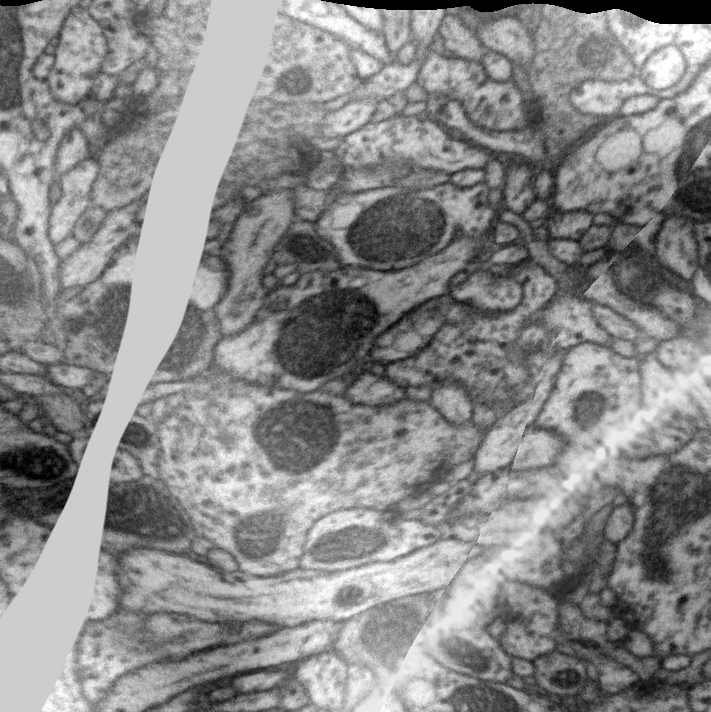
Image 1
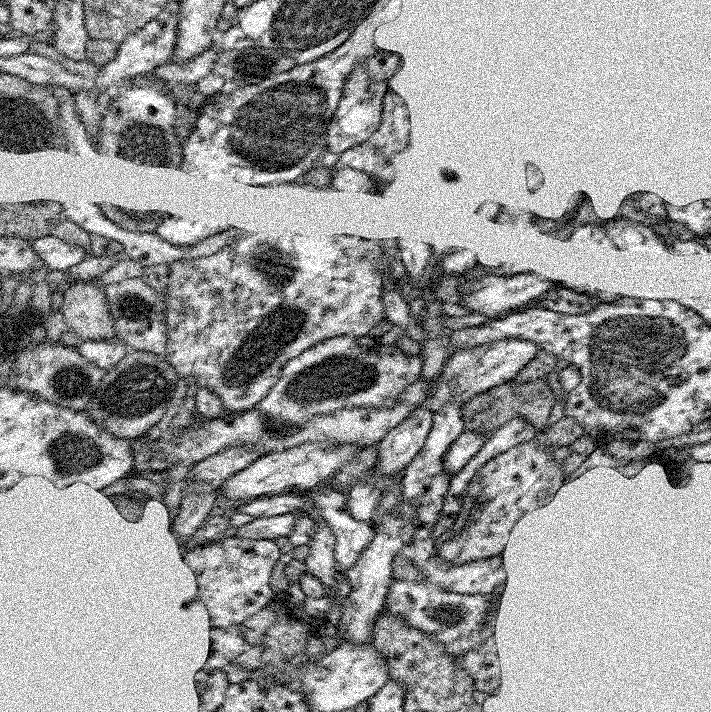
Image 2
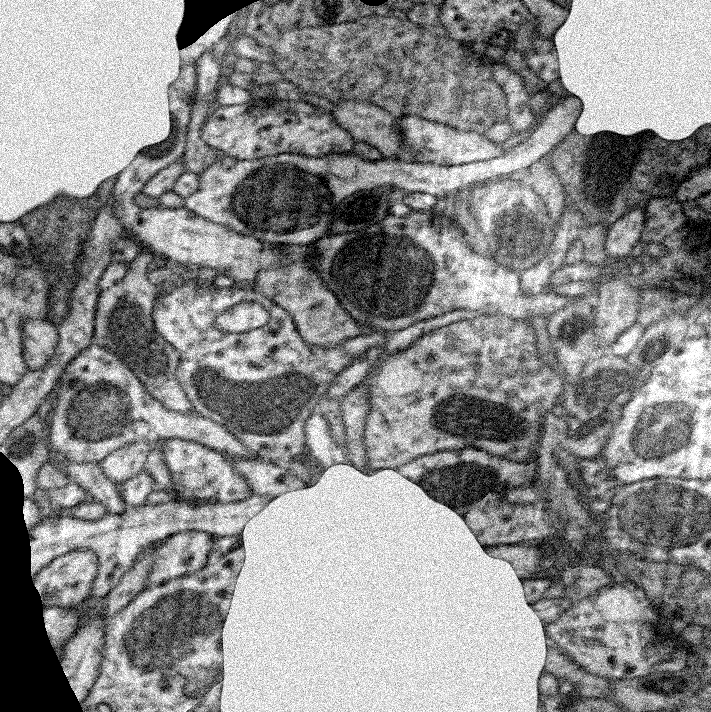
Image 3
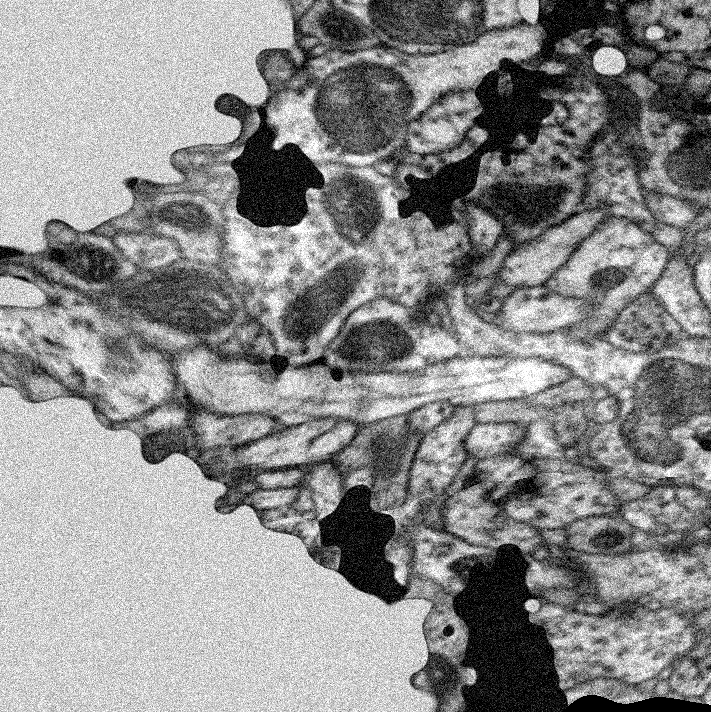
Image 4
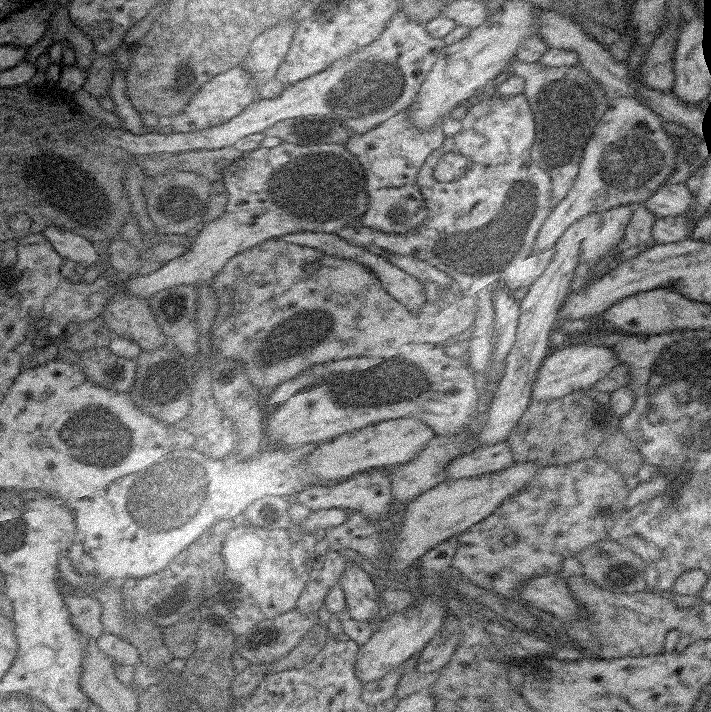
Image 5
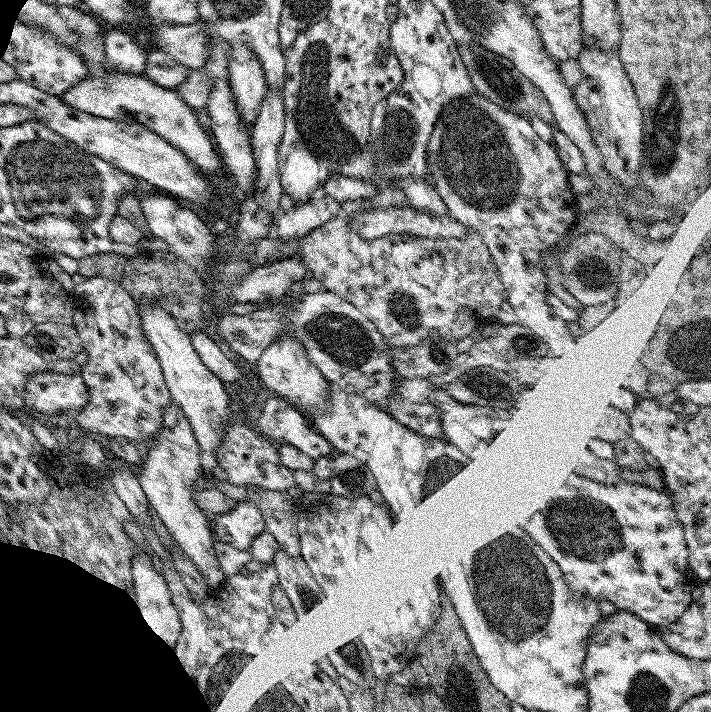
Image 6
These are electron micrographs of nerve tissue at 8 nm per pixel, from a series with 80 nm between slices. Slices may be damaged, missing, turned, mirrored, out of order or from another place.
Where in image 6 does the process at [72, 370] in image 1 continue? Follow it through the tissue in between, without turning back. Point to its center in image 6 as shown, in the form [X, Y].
[703, 392]

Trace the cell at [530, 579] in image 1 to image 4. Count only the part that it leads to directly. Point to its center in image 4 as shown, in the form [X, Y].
[488, 439]

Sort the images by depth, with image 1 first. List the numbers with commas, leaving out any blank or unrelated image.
1, 4, 2, 3, 5, 6

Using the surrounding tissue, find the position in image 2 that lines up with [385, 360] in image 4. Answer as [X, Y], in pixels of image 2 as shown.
[343, 392]

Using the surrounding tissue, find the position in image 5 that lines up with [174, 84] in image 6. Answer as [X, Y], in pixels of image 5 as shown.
[665, 238]

